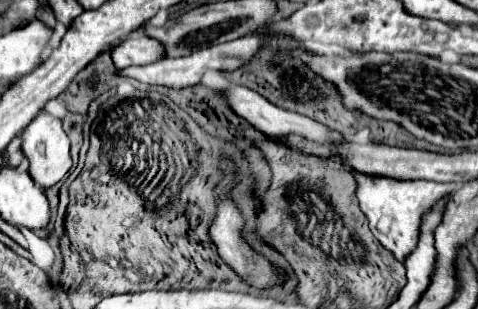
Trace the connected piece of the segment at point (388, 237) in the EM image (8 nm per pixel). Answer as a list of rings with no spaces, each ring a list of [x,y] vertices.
[[[354,172],[354,178],[358,182],[358,200],[360,208],[370,220],[372,234],[380,240],[380,244],[394,254],[398,262],[404,262],[406,256],[416,248],[420,240],[420,224],[434,208],[436,202],[440,202],[444,196],[452,194],[460,184],[458,182],[432,182],[432,180],[392,180],[392,178],[376,178],[376,176],[364,176]]]

